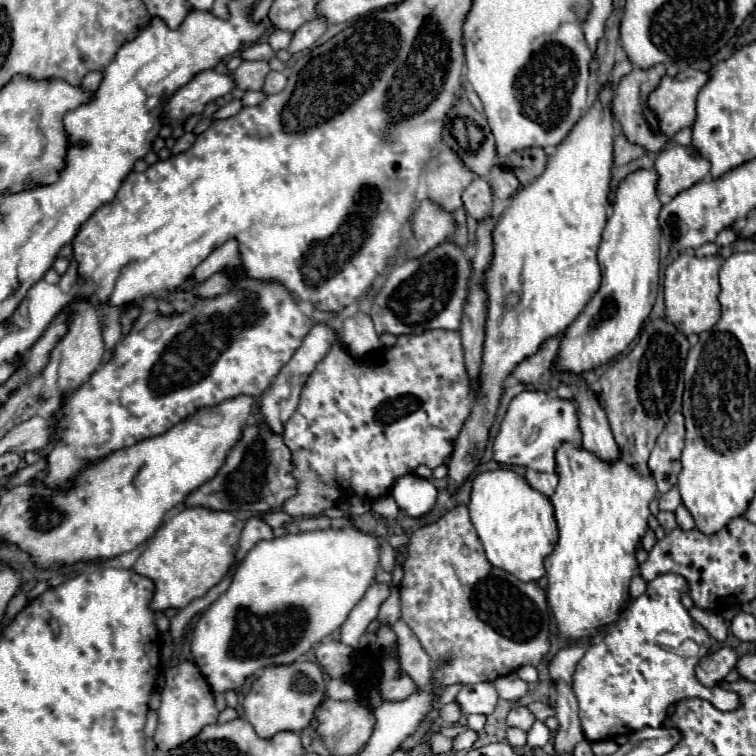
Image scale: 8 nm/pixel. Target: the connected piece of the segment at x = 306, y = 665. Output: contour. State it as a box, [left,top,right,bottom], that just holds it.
[244,661,324,739]

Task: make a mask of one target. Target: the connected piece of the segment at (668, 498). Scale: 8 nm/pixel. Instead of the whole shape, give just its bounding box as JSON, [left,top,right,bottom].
[658,487,682,511]

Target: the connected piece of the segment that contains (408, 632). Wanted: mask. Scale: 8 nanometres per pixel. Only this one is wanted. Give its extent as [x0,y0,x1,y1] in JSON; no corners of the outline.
[392,619,432,689]

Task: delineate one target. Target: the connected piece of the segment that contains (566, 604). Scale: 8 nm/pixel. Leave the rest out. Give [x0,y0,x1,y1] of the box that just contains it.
[544,443,658,641]

